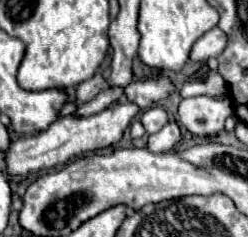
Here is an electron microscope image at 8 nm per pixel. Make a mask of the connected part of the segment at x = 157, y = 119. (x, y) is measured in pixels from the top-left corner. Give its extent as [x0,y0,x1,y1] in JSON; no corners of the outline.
[139,107,169,133]

